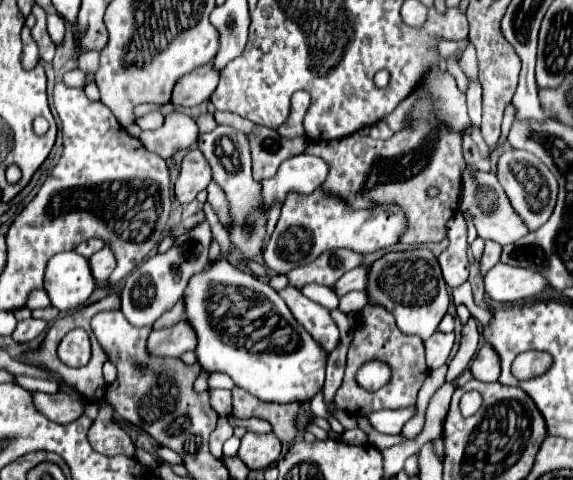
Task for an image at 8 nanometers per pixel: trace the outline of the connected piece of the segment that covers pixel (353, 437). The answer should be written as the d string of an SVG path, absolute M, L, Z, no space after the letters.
M358 427L345 430L340 440L349 445L362 445L368 442L367 435Z

